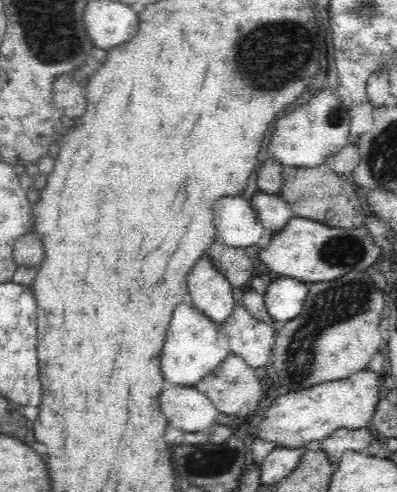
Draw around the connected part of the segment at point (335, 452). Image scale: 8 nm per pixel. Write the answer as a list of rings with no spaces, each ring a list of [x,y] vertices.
[[[367,427],[358,430],[339,428],[315,447],[328,455],[329,461],[337,465],[344,452],[352,450],[356,453],[366,453],[374,438]]]

